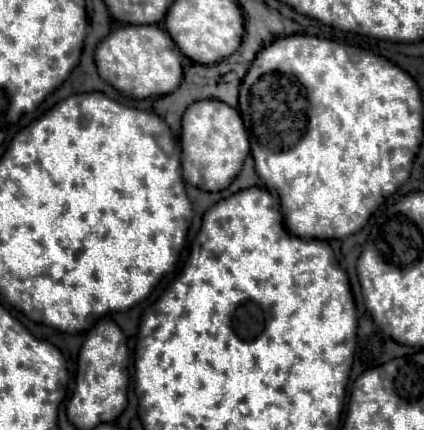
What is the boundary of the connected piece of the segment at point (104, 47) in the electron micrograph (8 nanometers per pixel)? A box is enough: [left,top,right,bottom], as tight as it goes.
[94,26,182,100]

